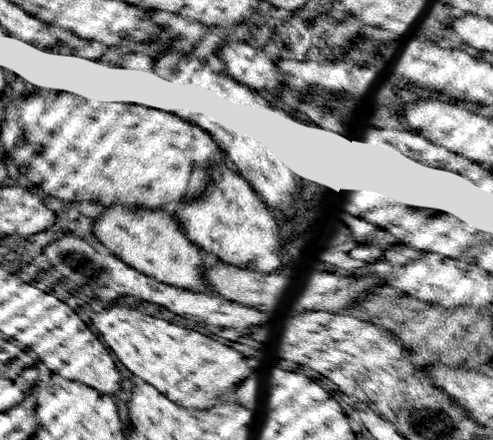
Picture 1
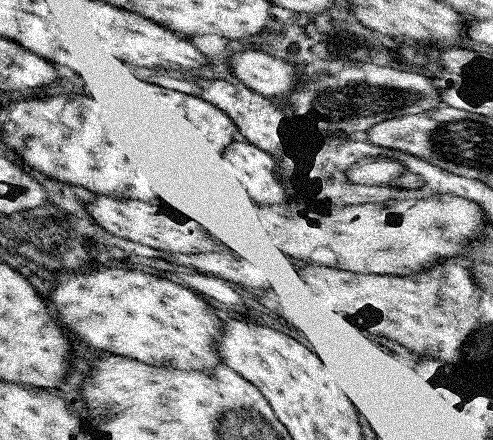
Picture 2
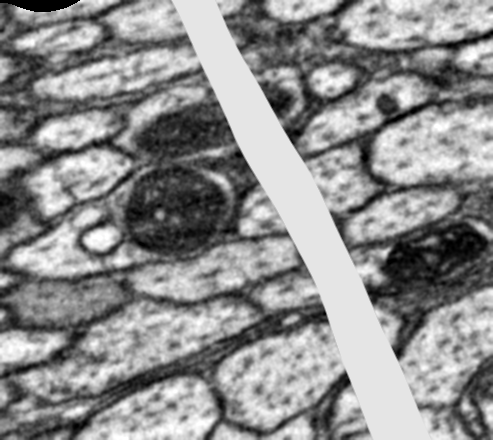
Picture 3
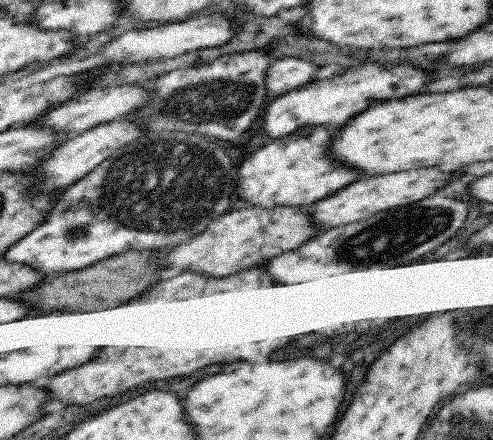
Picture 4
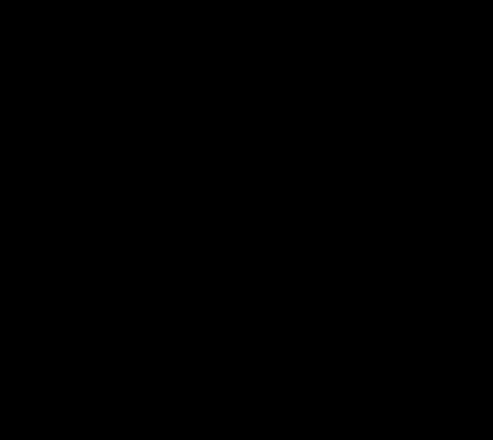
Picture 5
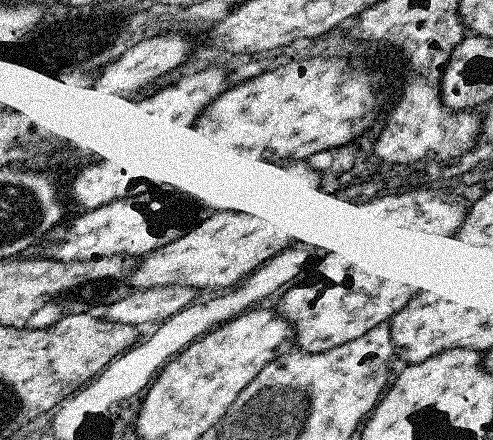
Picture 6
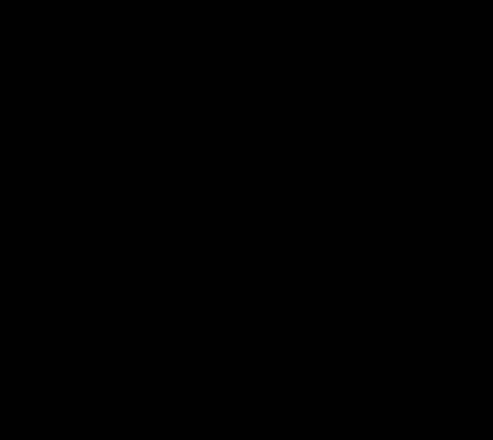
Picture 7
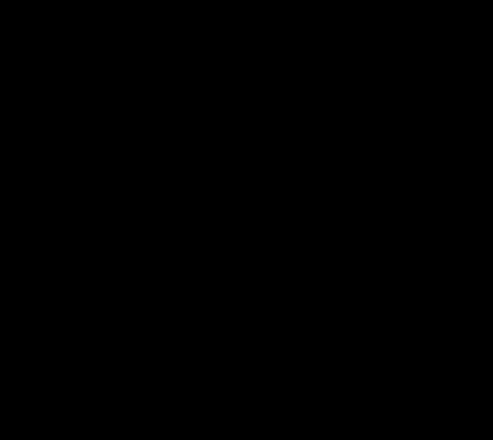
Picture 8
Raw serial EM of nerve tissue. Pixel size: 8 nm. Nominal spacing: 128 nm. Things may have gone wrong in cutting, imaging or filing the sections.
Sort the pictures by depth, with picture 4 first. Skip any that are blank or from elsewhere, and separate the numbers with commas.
4, 3, 1, 2, 6

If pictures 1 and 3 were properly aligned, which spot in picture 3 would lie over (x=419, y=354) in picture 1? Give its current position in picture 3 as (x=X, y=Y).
(x=46, y=327)

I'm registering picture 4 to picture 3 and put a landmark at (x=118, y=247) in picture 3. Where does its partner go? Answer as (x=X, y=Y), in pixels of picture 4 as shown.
(x=101, y=237)

